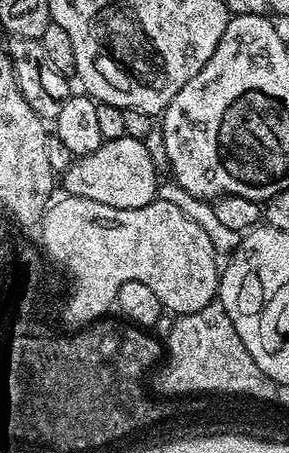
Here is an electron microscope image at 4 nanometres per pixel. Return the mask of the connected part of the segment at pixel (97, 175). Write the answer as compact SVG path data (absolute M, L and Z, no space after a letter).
M122 136L116 140L105 140L93 154L80 156L61 176L61 188L69 196L93 198L93 202L117 208L145 206L157 196L157 175L153 160L144 141Z

